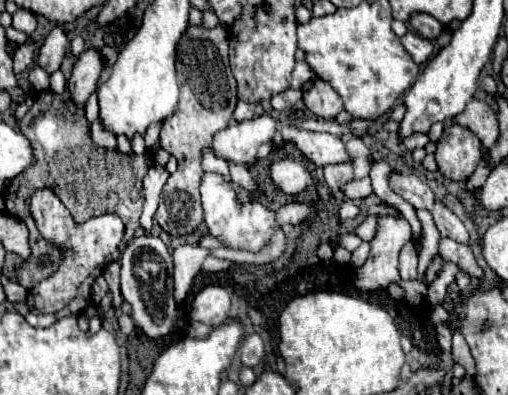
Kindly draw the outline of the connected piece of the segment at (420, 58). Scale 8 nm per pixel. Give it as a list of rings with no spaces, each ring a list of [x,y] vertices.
[[[407,32],[405,36],[401,36],[401,44],[403,44],[405,50],[411,54],[411,58],[413,58],[415,64],[427,62],[427,58],[429,58],[431,52],[433,52],[431,42],[425,40],[425,38],[421,38],[421,36],[415,34],[415,32]]]

